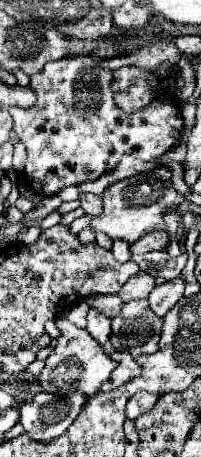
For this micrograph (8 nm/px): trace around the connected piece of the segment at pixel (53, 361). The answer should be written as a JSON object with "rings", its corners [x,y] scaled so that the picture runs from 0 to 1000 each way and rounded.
{"rings":[[[318,689],[279,702],[279,716],[299,720],[299,737],[279,742],[279,759],[259,764],[259,772],[229,786],[229,799],[219,799],[219,807],[189,825],[199,856],[269,860],[269,864],[418,860],[418,864],[458,869],[547,829],[547,816],[567,812],[577,794],[557,786],[537,786],[537,777],[438,733],[428,720],[398,720],[398,716],[358,711]]]}

